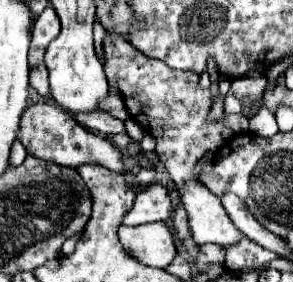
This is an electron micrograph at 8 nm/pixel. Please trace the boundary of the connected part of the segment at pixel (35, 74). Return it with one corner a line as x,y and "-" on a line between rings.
39,64
31,70
31,88
35,88
39,92
41,98
51,100
51,92
49,92
49,76
47,76
47,66

